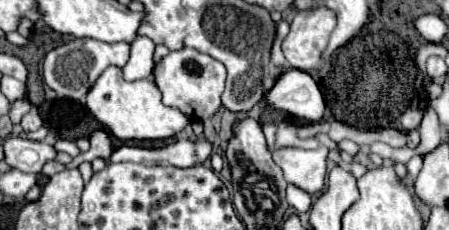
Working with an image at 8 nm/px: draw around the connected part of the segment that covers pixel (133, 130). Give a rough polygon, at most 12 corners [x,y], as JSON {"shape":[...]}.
{"shape":[[109,66],[87,108],[119,140],[165,140],[189,124],[153,82]]}

